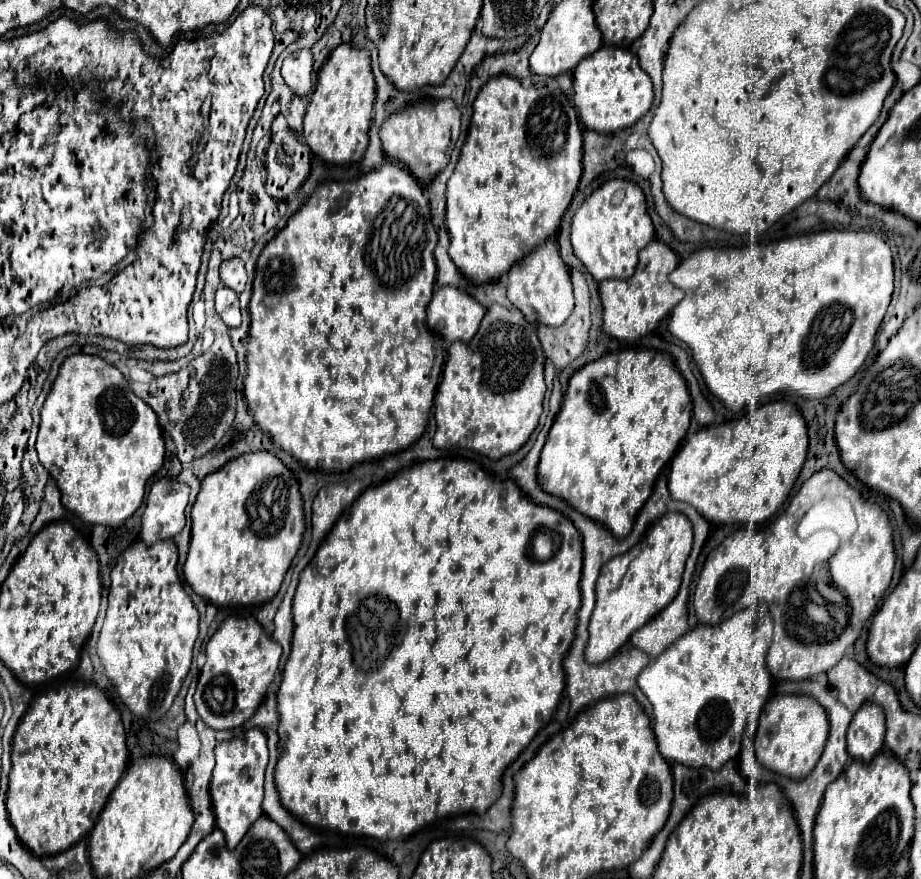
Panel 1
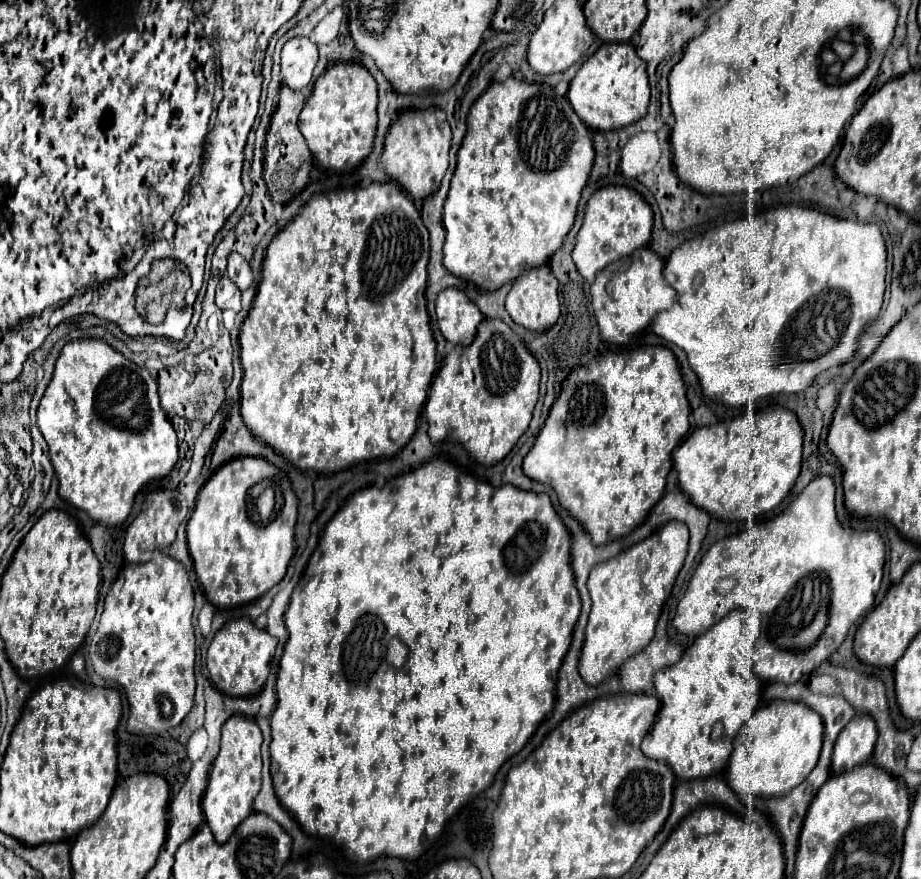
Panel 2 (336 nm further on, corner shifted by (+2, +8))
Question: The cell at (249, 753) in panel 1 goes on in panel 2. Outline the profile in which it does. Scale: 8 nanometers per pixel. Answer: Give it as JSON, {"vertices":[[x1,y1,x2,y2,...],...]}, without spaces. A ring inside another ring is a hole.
{"vertices":[[242,714,230,716,226,724,222,726,222,742,220,742,220,752,212,764,208,788,202,800,202,810,206,816,208,826,212,828,214,838,218,844,224,844,234,828,250,816,254,798,260,790,260,772,262,772,262,758,260,758,260,746,262,746,262,732,258,724]]}

